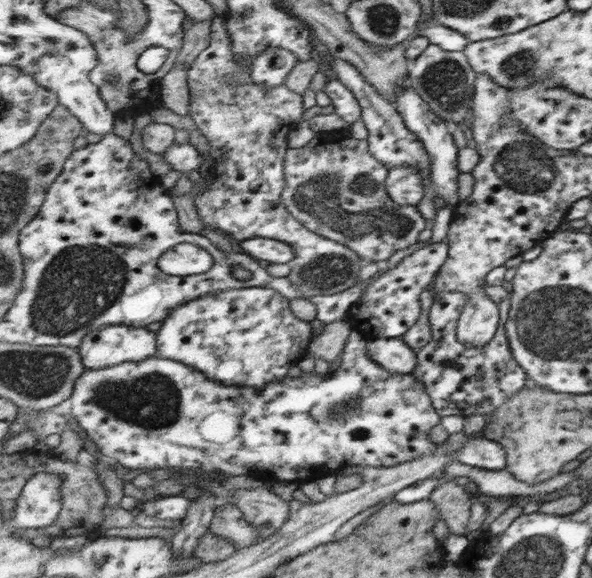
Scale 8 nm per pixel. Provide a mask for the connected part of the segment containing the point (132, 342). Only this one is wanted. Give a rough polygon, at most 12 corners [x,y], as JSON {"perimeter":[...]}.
{"perimeter":[[112,325],[79,346],[87,369],[159,354],[158,332]]}

